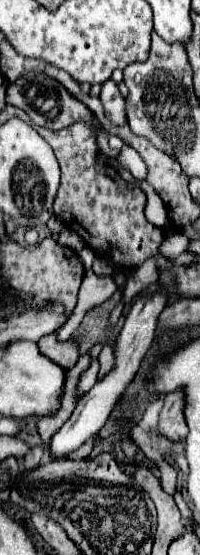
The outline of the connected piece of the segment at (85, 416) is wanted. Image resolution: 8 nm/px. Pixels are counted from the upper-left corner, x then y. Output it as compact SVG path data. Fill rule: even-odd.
M158 290L158 292L148 292L144 296L140 296L134 306L130 308L126 322L118 334L118 338L114 340L114 366L110 368L110 372L106 376L102 376L100 380L96 380L96 384L92 386L92 390L88 394L84 394L84 398L80 398L80 402L76 404L72 416L64 422L64 426L50 438L46 452L50 454L50 458L68 458L70 452L76 452L84 442L88 442L90 438L94 438L100 428L106 424L110 412L114 410L116 402L122 398L124 390L128 388L128 384L132 382L132 378L136 376L140 362L144 358L144 354L148 352L154 334L156 334L156 318L162 312L166 304L166 292Z

